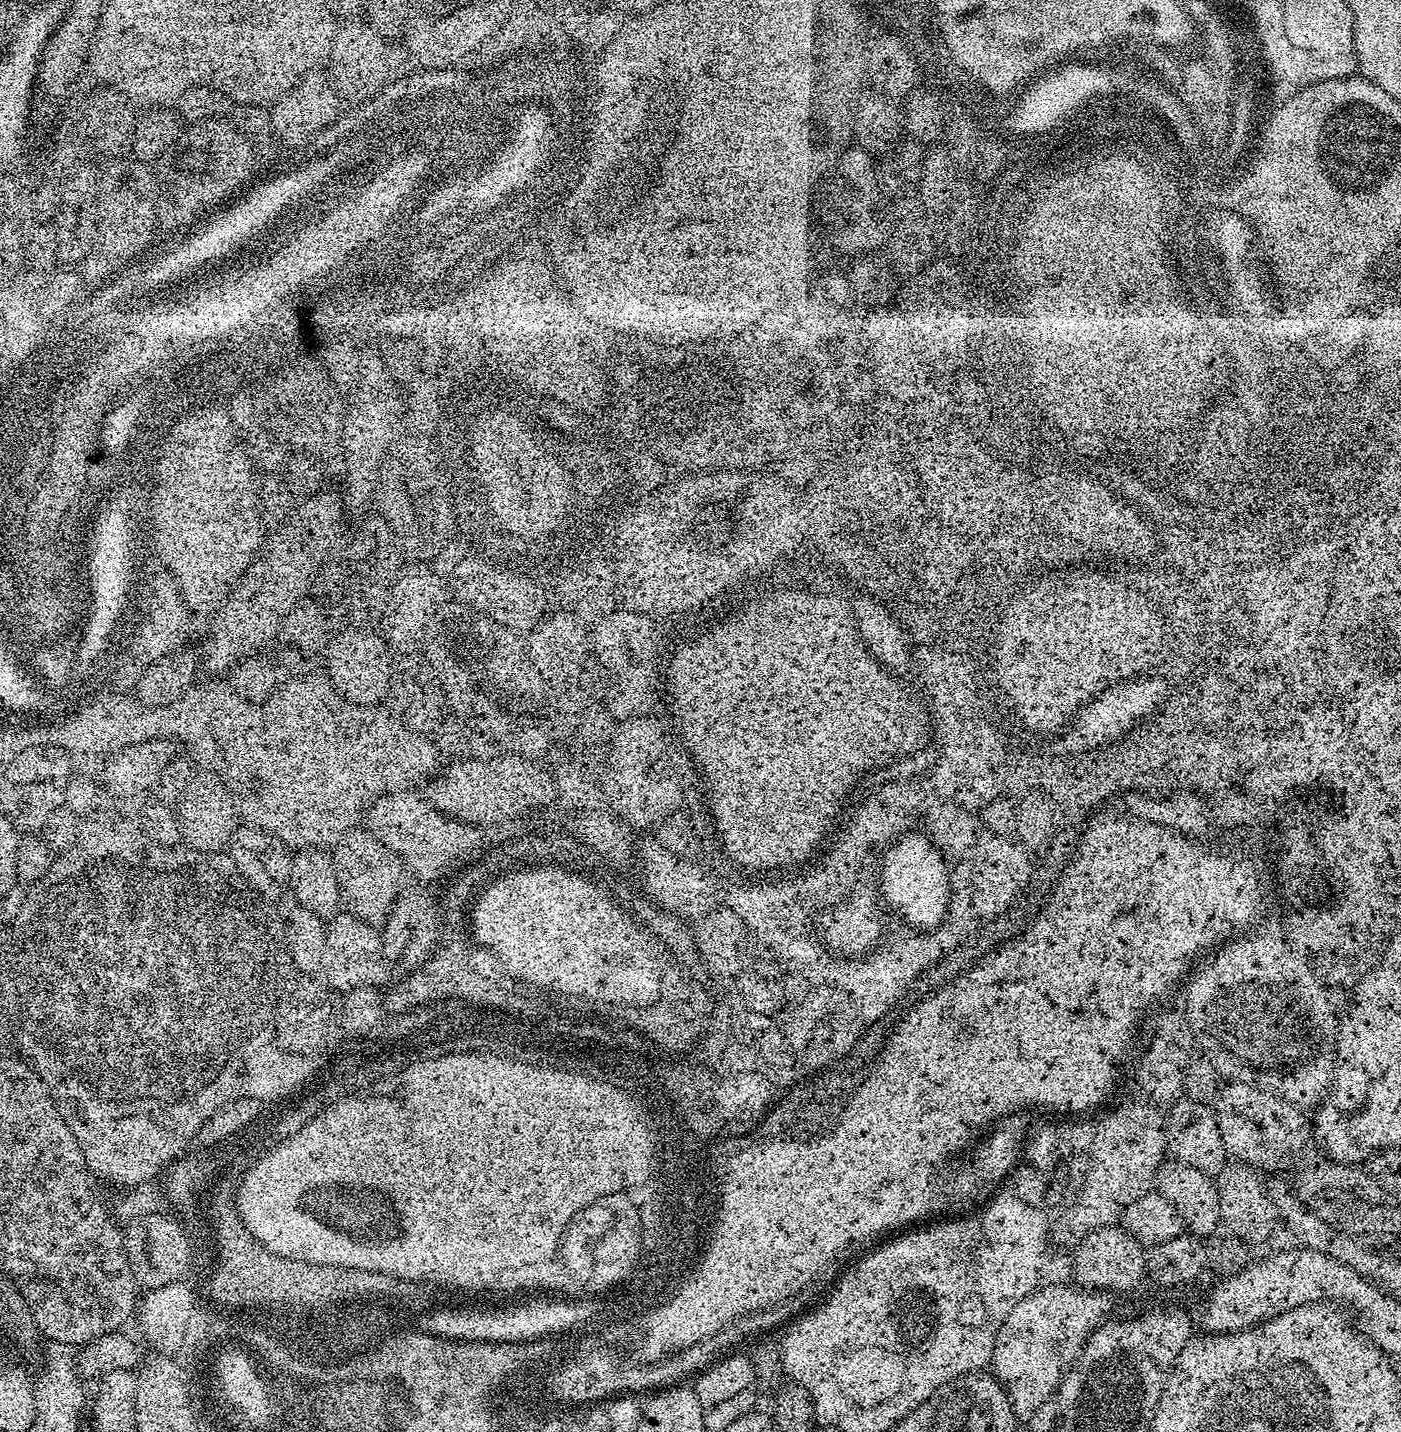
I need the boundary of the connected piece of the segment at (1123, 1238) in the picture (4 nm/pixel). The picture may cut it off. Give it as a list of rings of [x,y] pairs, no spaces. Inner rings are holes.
[[[1122,1226],[1099,1228],[1087,1232],[1071,1253],[1072,1277],[1077,1285],[1089,1290],[1107,1290],[1109,1293],[1128,1292],[1136,1288],[1146,1276],[1146,1248]]]

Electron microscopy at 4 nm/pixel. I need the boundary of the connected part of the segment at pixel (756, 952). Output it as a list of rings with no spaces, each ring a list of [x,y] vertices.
[[[718,906],[710,914],[701,916],[695,921],[694,935],[698,954],[713,977],[731,978],[742,974],[775,977],[776,968],[778,969],[776,955],[752,933],[750,926],[746,926],[742,918],[738,918],[738,914],[734,914],[734,910]]]

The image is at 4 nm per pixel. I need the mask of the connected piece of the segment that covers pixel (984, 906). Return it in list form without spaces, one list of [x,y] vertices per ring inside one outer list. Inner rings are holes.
[[[981,835],[974,846],[973,860],[973,917],[981,921],[998,918],[1016,901],[1026,886],[1034,863],[1029,849],[1010,836]]]

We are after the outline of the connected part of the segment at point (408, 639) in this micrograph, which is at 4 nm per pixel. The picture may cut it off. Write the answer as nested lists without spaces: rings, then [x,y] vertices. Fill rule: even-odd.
[[[412,566],[401,571],[399,578],[390,585],[388,609],[384,615],[382,635],[388,647],[396,654],[416,654],[424,647],[426,630],[446,602],[446,580],[432,566]]]

